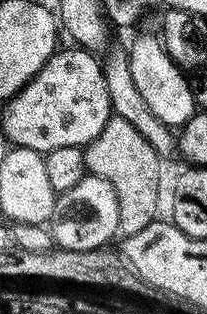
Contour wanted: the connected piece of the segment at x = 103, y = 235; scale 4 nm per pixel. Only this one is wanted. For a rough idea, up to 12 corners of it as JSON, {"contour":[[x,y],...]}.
{"contour":[[87,173],[54,200],[54,247],[100,251],[119,234],[118,198]]}

